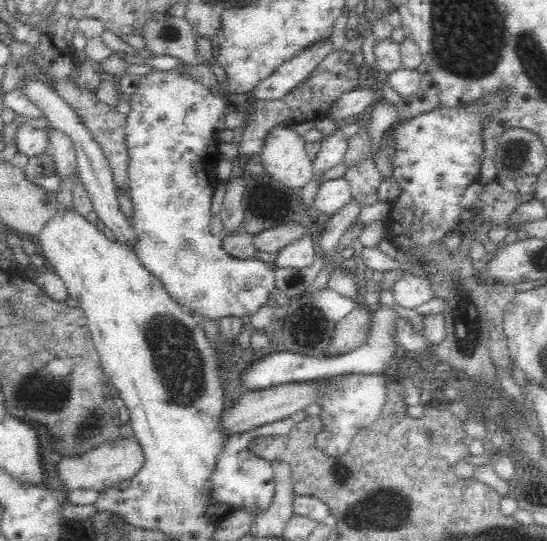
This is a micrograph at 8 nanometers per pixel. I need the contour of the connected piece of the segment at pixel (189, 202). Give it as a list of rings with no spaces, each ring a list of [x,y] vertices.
[[[151,70],[147,74],[141,76],[137,90],[130,94],[130,110],[126,114],[126,146],[128,151],[127,176],[126,186],[128,186],[127,193],[131,197],[131,206],[133,206],[133,214],[131,214],[130,227],[134,234],[132,242],[132,250],[137,255],[139,262],[153,275],[158,278],[167,293],[173,297],[173,300],[185,308],[188,312],[196,318],[208,320],[209,322],[218,322],[224,319],[225,316],[232,316],[233,318],[243,318],[243,316],[253,316],[255,312],[259,312],[265,304],[270,293],[276,287],[274,271],[257,257],[236,257],[225,251],[223,247],[223,239],[221,236],[215,235],[211,232],[211,200],[215,194],[215,188],[221,183],[216,173],[217,162],[221,161],[221,152],[219,152],[219,145],[221,140],[217,139],[216,134],[218,130],[218,120],[223,116],[225,110],[225,102],[223,96],[215,96],[210,91],[210,88],[196,82],[191,76],[183,76],[174,70]]]

